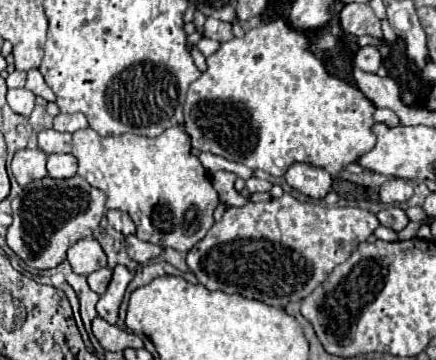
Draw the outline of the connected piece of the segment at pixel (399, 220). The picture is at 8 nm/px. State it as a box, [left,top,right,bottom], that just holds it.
[378,207,410,231]

